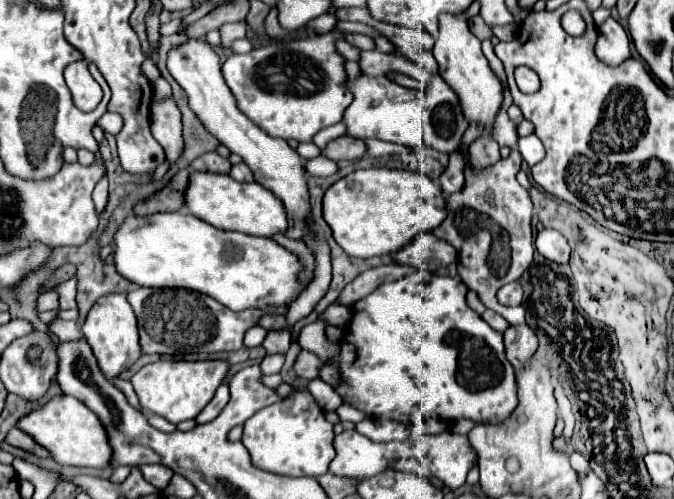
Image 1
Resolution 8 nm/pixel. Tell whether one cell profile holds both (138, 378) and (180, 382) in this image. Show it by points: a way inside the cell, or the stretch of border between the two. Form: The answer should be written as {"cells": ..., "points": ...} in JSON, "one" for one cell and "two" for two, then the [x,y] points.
{"cells":"one","points":[[175,394]]}

